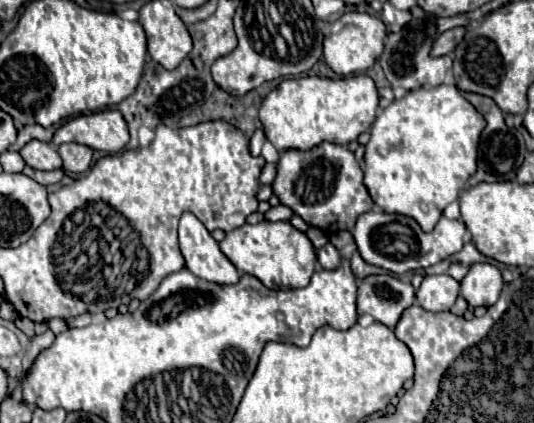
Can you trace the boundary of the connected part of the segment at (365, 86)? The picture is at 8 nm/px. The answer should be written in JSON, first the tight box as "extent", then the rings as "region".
{"extent":[259,75,379,151],"region":[[[355,75],[347,79],[299,77],[281,81],[261,103],[259,119],[267,139],[275,149],[307,151],[323,141],[347,145],[369,131],[379,107],[379,93],[371,77]]]}

